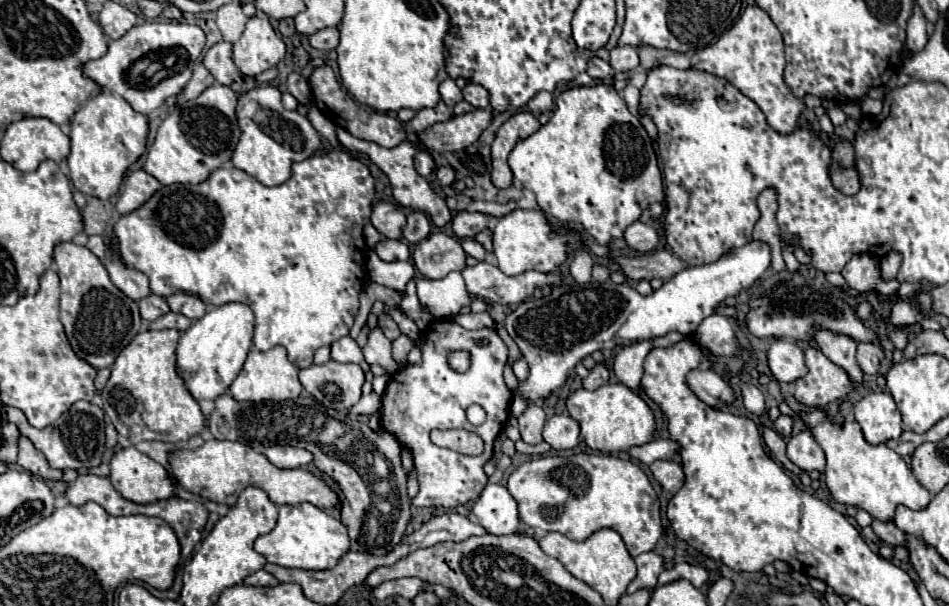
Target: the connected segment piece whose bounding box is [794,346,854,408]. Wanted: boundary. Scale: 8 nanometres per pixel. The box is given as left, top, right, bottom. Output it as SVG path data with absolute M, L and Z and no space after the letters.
M806 348L808 374L794 382L796 402L810 408L824 408L828 402L846 398L854 388L848 374L830 362L818 348Z

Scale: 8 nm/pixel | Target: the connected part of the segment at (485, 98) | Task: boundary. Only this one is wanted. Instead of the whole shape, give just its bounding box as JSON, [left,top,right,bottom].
[462,84,490,108]

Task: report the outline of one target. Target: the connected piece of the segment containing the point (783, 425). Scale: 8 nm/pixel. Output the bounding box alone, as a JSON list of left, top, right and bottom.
[774,414,792,438]

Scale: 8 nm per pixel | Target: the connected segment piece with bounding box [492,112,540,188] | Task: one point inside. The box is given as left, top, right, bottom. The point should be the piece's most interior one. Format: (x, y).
(521, 125)

